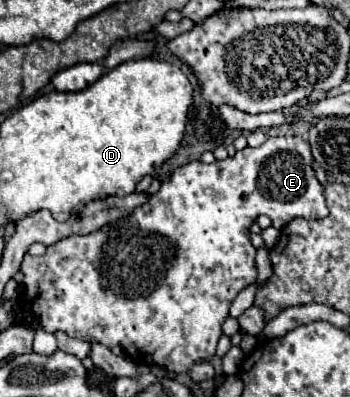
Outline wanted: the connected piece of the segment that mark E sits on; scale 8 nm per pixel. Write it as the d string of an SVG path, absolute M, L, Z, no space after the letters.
M274 136L274 138L268 138L258 148L246 146L244 150L236 152L234 158L216 160L212 164L204 164L200 160L188 162L188 164L176 168L172 172L172 176L166 182L162 182L160 190L156 194L152 194L142 206L138 206L138 210L134 210L134 214L130 214L130 218L122 218L122 222L114 222L114 226L104 226L102 230L96 230L94 234L64 238L64 240L56 242L54 246L48 246L48 250L42 256L32 256L26 252L26 256L22 260L22 268L20 268L24 274L20 304L26 312L30 312L38 320L40 328L44 328L50 334L62 330L68 336L80 338L86 342L102 342L108 348L120 346L120 348L124 348L128 358L132 358L136 364L158 364L158 366L164 366L174 376L186 374L190 370L190 366L194 366L196 362L210 360L214 356L218 338L222 336L222 322L228 318L232 300L238 296L240 290L244 290L246 286L256 282L256 264L254 264L256 248L250 242L250 226L256 222L256 218L260 214L266 214L276 228L286 226L288 222L292 222L298 216L306 218L306 220L326 218L328 208L326 208L324 188L316 180L312 162L314 162L314 156L310 152L310 144L302 136Z

